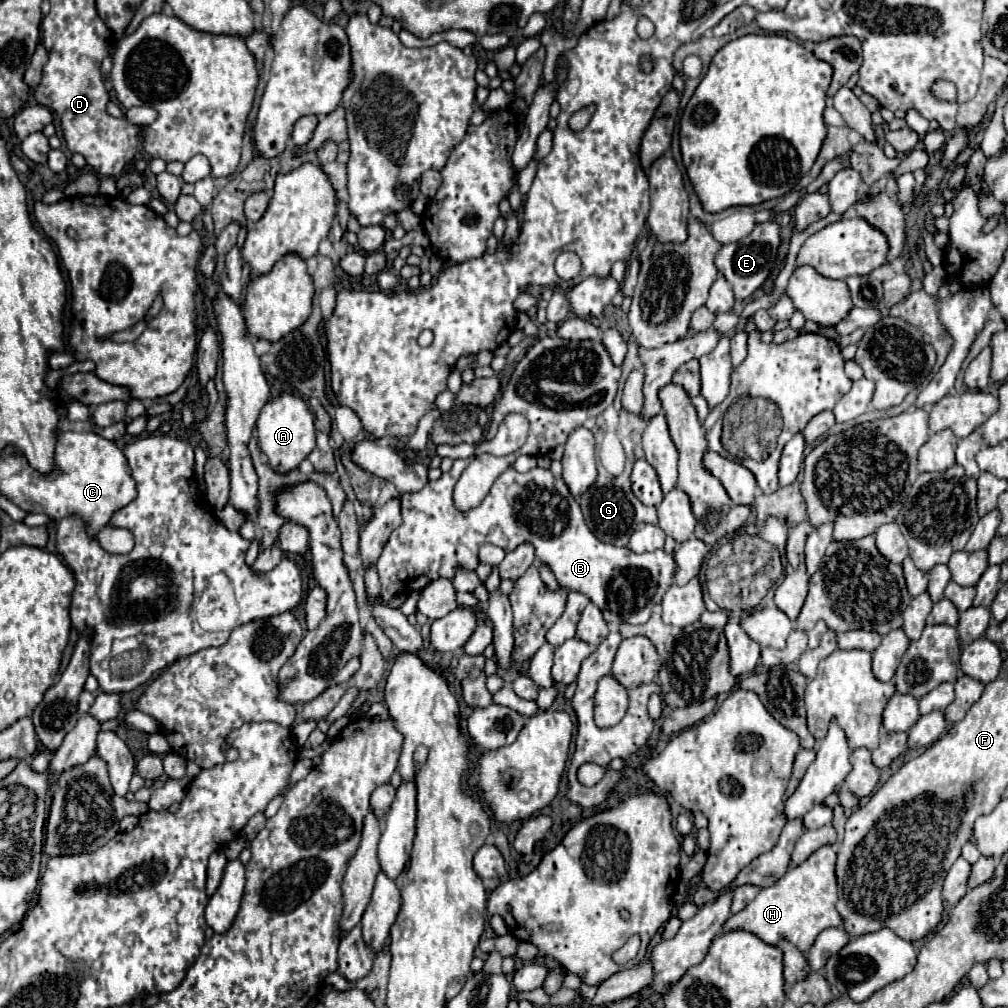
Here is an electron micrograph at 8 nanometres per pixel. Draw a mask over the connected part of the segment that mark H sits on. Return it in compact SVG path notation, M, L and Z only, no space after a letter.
M823 845L805 863L789 869L775 885L761 889L761 893L739 913L729 917L725 931L745 929L755 933L761 941L777 945L779 941L791 941L799 951L809 953L817 935L829 927L843 927L843 917L837 913L837 875L835 875L837 853L833 845Z

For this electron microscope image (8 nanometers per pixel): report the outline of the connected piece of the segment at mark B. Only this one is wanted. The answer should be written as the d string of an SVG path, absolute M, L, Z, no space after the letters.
M457 459L453 469L449 473L443 473L441 479L429 481L417 493L403 493L401 495L403 497L401 499L403 523L401 523L401 527L397 527L391 533L391 537L385 543L383 553L377 561L377 571L379 571L379 579L381 579L381 593L379 595L381 595L383 603L389 603L397 595L403 595L403 593L407 595L411 591L419 591L439 577L453 579L457 569L475 571L475 567L479 565L481 545L491 543L491 545L501 547L505 553L511 553L519 545L529 543L535 549L535 559L539 561L539 565L549 567L561 587L585 593L601 609L607 625L621 625L621 623L643 625L643 623L647 623L653 607L661 603L661 597L665 595L665 591L669 589L669 585L673 581L675 563L673 563L671 555L667 555L665 551L637 555L637 553L629 551L627 547L615 547L615 545L601 543L585 525L579 503L575 501L575 497L567 489L565 481L561 477L555 477L551 471L545 471L539 467L531 469L529 473L517 473L513 467L509 467L505 473L501 473L497 477L491 491L487 493L485 501L479 507L475 507L467 513L459 513L453 507L451 493L453 493L453 487L455 487L461 471L469 463L471 463L471 459Z

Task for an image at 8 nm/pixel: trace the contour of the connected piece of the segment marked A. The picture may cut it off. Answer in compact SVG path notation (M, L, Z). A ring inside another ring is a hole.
M283 393L281 397L271 399L261 409L261 415L257 419L257 445L261 453L267 455L273 471L289 473L297 469L299 463L307 459L307 455L315 447L315 423L307 405L291 393Z

